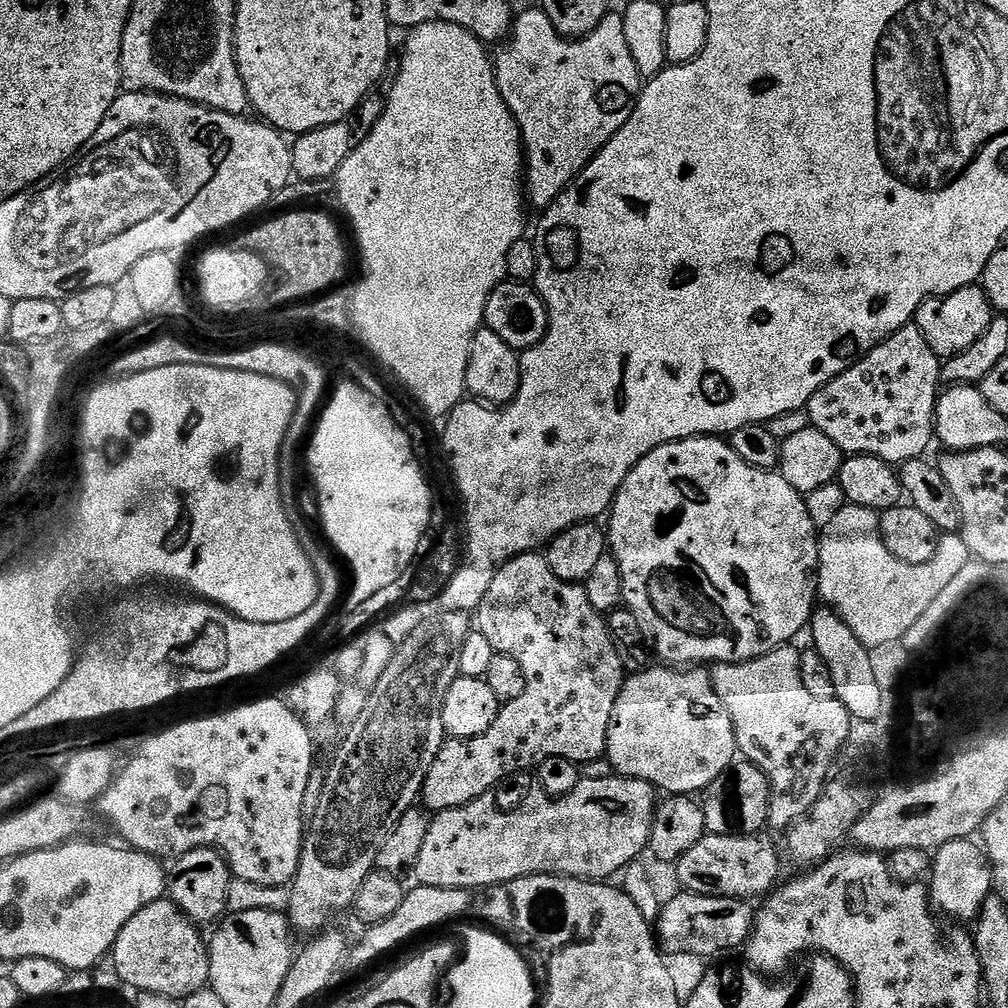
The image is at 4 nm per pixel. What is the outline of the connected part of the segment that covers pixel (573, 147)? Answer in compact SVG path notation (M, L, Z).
M525 7L513 19L511 32L498 50L500 53L494 56L498 90L514 114L524 140L526 200L531 207L533 204L537 210L543 210L579 178L581 170L599 154L606 142L626 126L640 96L642 77L626 42L623 15L616 10L609 11L590 35L569 38L557 34L543 8Z

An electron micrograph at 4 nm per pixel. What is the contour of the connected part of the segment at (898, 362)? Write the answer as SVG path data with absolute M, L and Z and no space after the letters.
M916 323L907 324L902 330L898 330L888 340L883 340L874 350L870 350L870 354L860 357L859 360L852 363L842 374L838 374L838 378L834 378L830 382L826 382L826 386L822 386L810 398L807 406L808 418L811 427L818 429L822 434L826 434L826 438L830 438L830 442L834 442L834 446L838 446L848 456L873 456L879 460L885 460L887 464L899 466L905 464L908 460L919 460L925 455L924 452L931 444L934 444L934 425L936 423L936 401L938 393L942 388L942 360L934 354L934 350L930 350L930 345L926 342L922 330L918 330Z

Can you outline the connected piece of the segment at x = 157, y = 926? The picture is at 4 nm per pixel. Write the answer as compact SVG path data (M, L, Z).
M161 898L150 902L118 934L118 938L112 943L110 953L111 967L120 976L121 985L136 988L137 993L149 992L150 994L166 994L181 1001L184 997L194 994L199 988L205 987L209 983L210 962L208 961L208 944L200 937L201 929L192 923L174 901Z

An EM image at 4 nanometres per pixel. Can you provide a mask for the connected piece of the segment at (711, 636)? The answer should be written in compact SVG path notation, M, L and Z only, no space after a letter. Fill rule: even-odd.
M691 436L689 440L675 440L663 444L646 454L626 474L626 482L612 501L606 523L606 544L610 555L616 559L622 574L623 603L627 611L639 616L647 631L656 635L660 648L669 665L680 666L683 660L693 660L693 665L740 664L744 660L756 660L766 652L793 643L792 639L812 623L812 614L818 608L818 569L820 566L820 537L816 523L810 518L805 493L794 490L779 471L750 466L732 448L727 439L718 436Z

